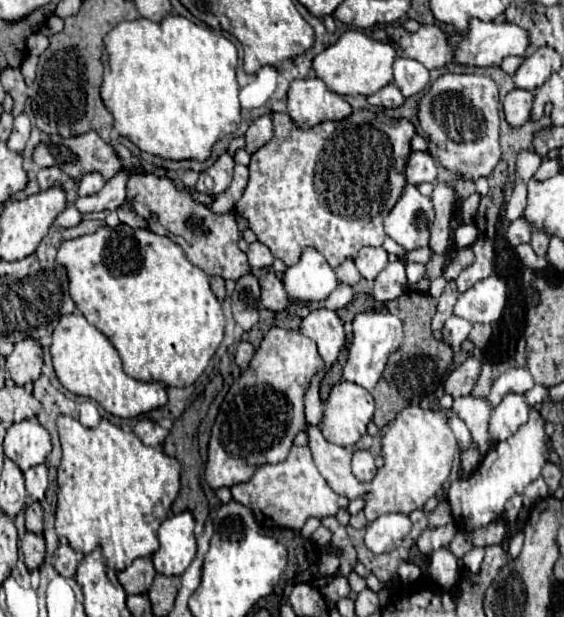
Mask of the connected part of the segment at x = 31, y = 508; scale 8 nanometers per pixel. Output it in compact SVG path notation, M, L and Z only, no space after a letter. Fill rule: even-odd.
M30 502L26 508L26 528L34 534L42 534L42 522L44 522L44 508L40 502Z

